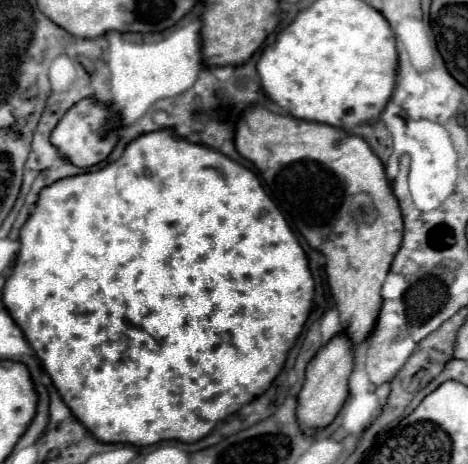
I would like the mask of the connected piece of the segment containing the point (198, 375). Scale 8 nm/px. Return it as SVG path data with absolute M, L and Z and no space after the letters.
M172 129L144 133L126 145L120 159L98 171L66 177L44 187L36 211L20 229L20 245L14 271L4 285L4 305L24 331L38 359L44 363L64 403L102 443L142 447L160 441L196 443L206 437L218 421L236 413L242 405L250 403L270 387L308 319L314 297L314 279L308 267L308 257L280 209L262 189L258 177L218 151L174 135Z

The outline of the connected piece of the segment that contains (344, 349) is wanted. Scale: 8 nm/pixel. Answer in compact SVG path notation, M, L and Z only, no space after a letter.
M342 333L330 339L318 355L306 367L306 381L298 393L296 421L304 435L314 435L318 429L324 429L338 415L344 399L348 397L348 375L354 367L354 349L350 339Z

